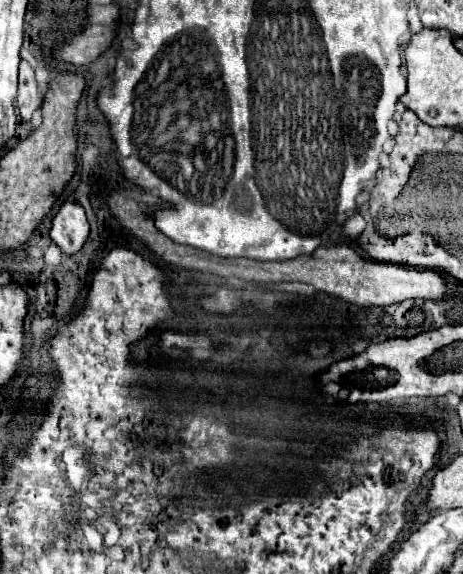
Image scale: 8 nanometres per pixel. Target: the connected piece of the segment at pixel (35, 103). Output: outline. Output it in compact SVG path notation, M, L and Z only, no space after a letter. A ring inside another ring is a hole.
M22 59L20 71L18 71L18 97L16 97L16 107L18 107L20 117L24 121L30 121L34 109L38 109L40 103L42 103L42 97L38 93L34 69L26 63L26 59Z

